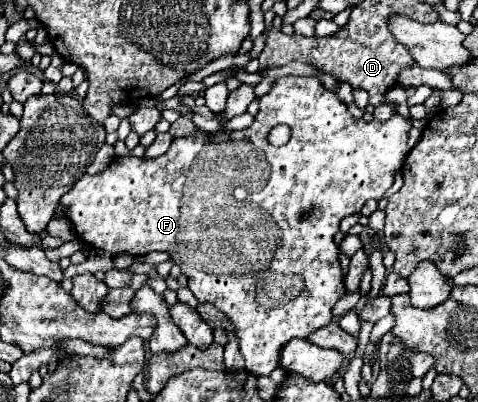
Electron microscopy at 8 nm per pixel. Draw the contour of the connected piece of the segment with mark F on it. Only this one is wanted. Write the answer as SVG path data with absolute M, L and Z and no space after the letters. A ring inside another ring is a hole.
M282 76L274 82L272 90L264 96L258 98L260 110L252 122L250 128L246 130L236 130L236 132L202 132L198 130L194 136L188 138L174 138L168 152L158 156L158 158L114 158L112 164L100 172L100 174L84 174L78 184L62 196L60 206L64 208L68 220L74 224L76 234L82 242L104 250L108 254L130 254L130 256L142 256L154 250L168 252L170 258L182 268L182 272L188 276L188 288L192 294L198 298L198 302L212 302L216 308L220 308L236 326L236 334L240 338L240 352L246 360L246 370L256 374L256 376L270 376L274 368L278 368L278 352L282 344L286 344L292 338L306 338L310 332L318 330L320 326L326 326L332 320L332 306L346 294L344 288L344 272L338 262L338 246L334 242L334 234L340 230L340 220L356 214L362 210L362 206L374 198L380 200L386 190L394 182L394 172L402 166L404 158L408 156L408 132L412 128L412 118L404 118L400 114L394 114L386 122L362 122L354 120L352 114L348 112L346 104L338 100L338 96L330 90L324 88L318 76ZM276 124L288 124L292 128L292 138L286 146L270 146L266 136L268 130ZM314 210L314 214L306 216L304 212Z

